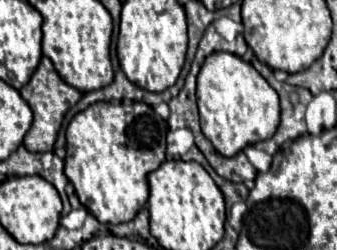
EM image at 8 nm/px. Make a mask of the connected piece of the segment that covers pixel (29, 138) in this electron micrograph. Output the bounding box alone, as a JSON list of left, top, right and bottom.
[19,56,81,152]

